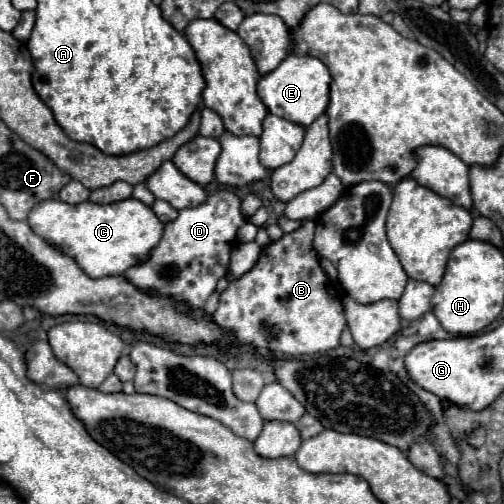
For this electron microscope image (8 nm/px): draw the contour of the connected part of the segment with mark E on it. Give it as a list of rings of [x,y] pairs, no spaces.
[[[290,53],[274,71],[262,75],[262,79],[258,81],[258,95],[270,113],[298,123],[302,127],[308,127],[316,117],[320,117],[326,111],[330,99],[330,83],[330,71],[320,59]]]

